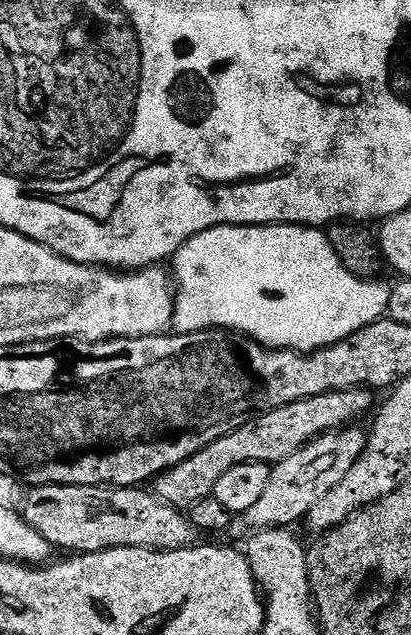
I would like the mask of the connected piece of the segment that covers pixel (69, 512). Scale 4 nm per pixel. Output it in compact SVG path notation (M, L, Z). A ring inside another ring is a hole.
M38 485L24 501L24 521L57 550L97 553L118 547L187 549L197 544L198 530L187 512L166 503L144 487L114 485Z

